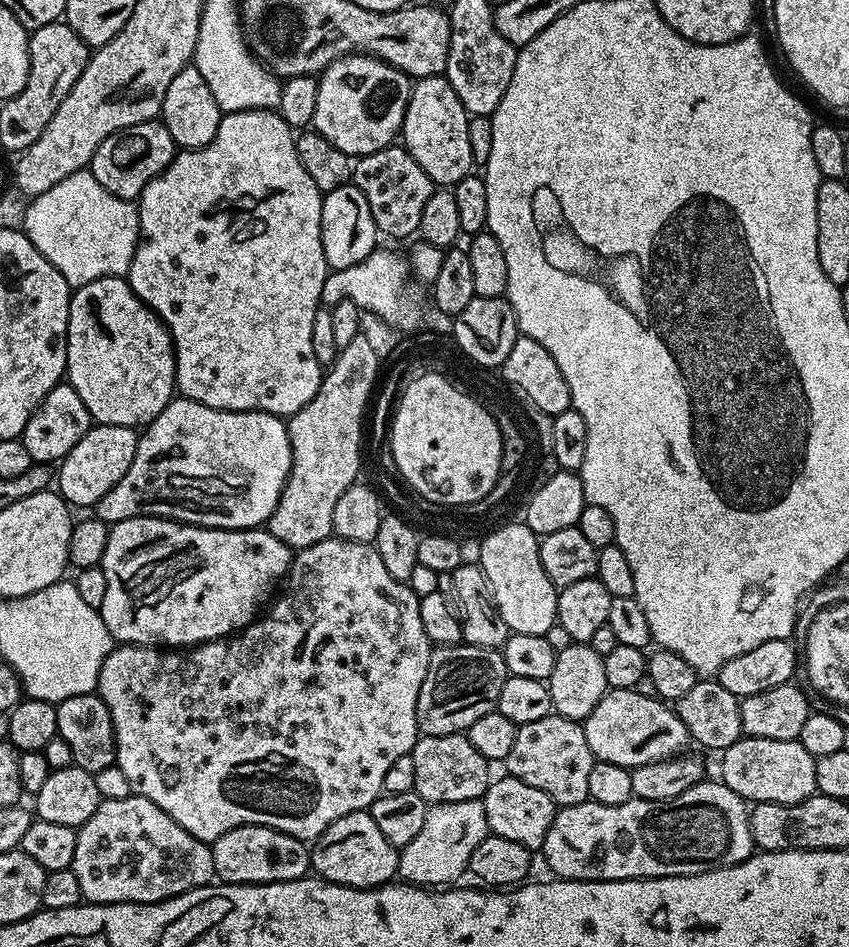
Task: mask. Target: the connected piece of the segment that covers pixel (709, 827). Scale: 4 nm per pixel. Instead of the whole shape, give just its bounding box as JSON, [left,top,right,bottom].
[542,778,754,880]

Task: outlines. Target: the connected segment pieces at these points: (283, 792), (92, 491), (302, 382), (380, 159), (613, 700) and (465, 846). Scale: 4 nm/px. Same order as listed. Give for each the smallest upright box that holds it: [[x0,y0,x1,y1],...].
[[96,538,433,842],[58,424,138,509],[126,108,330,418],[351,146,434,240],[583,688,690,770],[398,799,490,886]]

